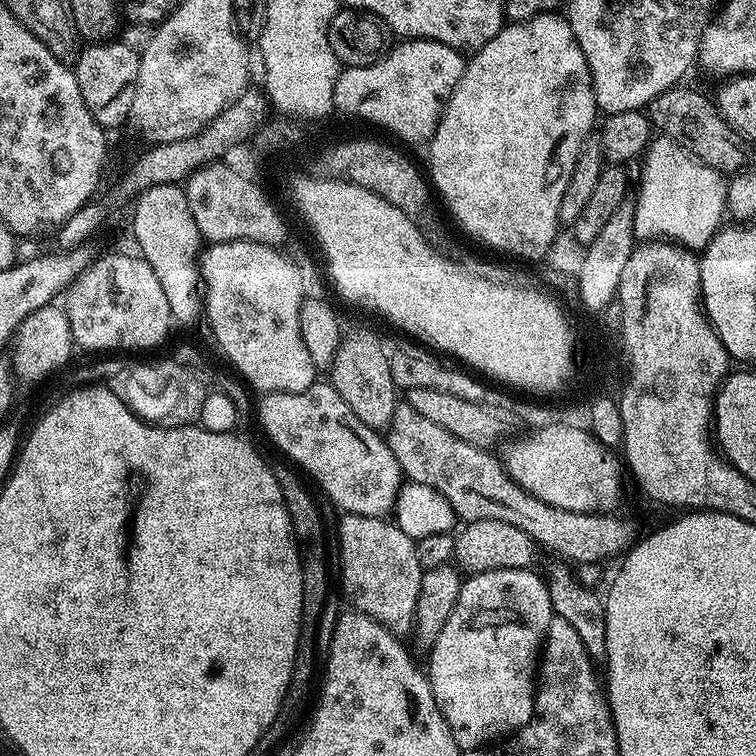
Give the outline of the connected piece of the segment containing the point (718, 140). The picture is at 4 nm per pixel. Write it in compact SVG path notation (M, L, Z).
M677 86L658 94L658 98L654 98L646 109L649 121L706 167L721 174L735 173L736 163L740 160L741 137L730 122L724 120L724 115L709 97L707 100L702 93L684 87Z

